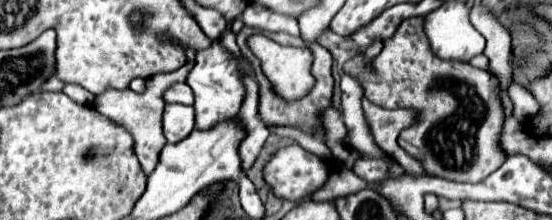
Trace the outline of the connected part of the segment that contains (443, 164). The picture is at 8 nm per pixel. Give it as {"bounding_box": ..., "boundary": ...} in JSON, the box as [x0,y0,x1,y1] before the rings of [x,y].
{"bounding_box":[345,16,507,182],"boundary":[[[421,16],[407,18],[407,20],[403,20],[403,22],[399,24],[397,32],[395,32],[389,40],[385,40],[383,50],[381,50],[381,54],[375,58],[375,62],[373,62],[371,68],[367,68],[367,66],[363,64],[363,54],[361,54],[361,56],[351,58],[351,60],[345,64],[345,70],[351,70],[351,72],[355,70],[353,74],[359,76],[359,80],[365,84],[365,98],[371,100],[373,104],[377,104],[377,106],[381,106],[381,108],[413,108],[413,110],[417,112],[415,124],[413,124],[411,128],[405,128],[405,130],[401,132],[401,136],[399,136],[399,146],[401,146],[405,152],[409,152],[415,160],[419,160],[427,174],[431,174],[431,176],[441,176],[441,178],[449,178],[449,180],[459,180],[459,182],[479,182],[481,178],[485,178],[485,176],[489,176],[491,172],[495,172],[495,170],[507,160],[507,156],[505,156],[505,154],[501,152],[501,148],[499,148],[499,136],[501,136],[501,128],[503,128],[503,108],[501,108],[499,82],[497,82],[497,78],[495,78],[493,74],[489,74],[489,72],[483,72],[481,68],[471,66],[469,62],[461,62],[461,60],[441,60],[439,56],[435,56],[433,50],[431,50],[429,40],[427,40],[427,36],[425,36],[425,32],[423,32],[423,18],[421,18]]]}

